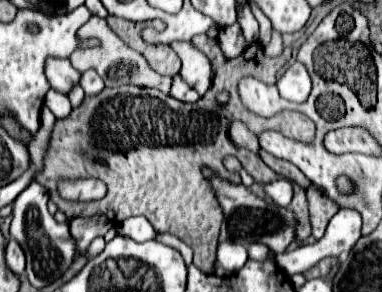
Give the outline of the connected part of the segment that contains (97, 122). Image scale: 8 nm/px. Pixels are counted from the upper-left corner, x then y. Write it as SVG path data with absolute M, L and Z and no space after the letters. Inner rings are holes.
M199 34L193 38L193 46L199 48L201 52L205 52L205 56L211 60L211 64L215 66L215 78L213 78L213 84L209 88L209 92L205 96L201 96L197 102L193 104L183 104L175 98L169 98L169 96L163 96L163 92L159 90L153 90L153 88L137 88L137 86L121 86L121 88L107 88L107 90L123 90L127 92L129 96L123 96L123 94L99 94L99 96L85 96L83 104L79 108L75 108L65 120L57 120L55 122L55 128L53 128L53 136L51 136L51 146L49 146L49 152L47 152L47 158L45 158L45 170L41 174L35 176L35 180L39 184L43 184L51 196L51 200L59 206L59 210L63 210L67 216L95 216L95 214L105 214L109 218L109 222L113 224L121 224L123 220L131 218L131 216L145 216L153 228L157 232L169 232L169 234L175 234L179 236L185 244L189 244L195 252L193 256L193 264L203 270L203 272L213 272L213 262L215 262L215 248L217 248L217 230L223 222L223 212L221 212L221 206L219 206L219 200L215 194L199 194L199 192L193 192L195 188L199 188L199 184L203 182L203 188L211 188L211 186L205 186L205 176L201 172L201 168L209 168L213 170L219 178L227 180L227 182L235 182L235 174L227 172L225 166L223 166L223 158L227 154L235 154L245 168L249 168L249 172L253 174L253 178L257 182L273 182L273 180L279 180L281 176L271 170L261 158L259 154L247 150L247 148L239 148L233 144L231 136L229 136L229 126L231 122L235 120L241 120L247 128L255 128L255 134L261 134L265 132L267 128L274 128L275 130L282 132L282 134L288 138L301 141L304 143L311 143L315 137L316 127L315 124L305 115L299 115L299 117L290 112L290 119L288 121L284 119L285 125L283 129L279 124L279 118L261 118L253 112L249 112L241 98L239 98L239 92L237 92L237 86L239 86L239 80L241 78L247 78L247 76L253 76L257 80L269 80L267 84L275 84L277 82L277 72L285 66L285 52L275 56L275 58L269 58L263 54L261 46L259 44L251 44L241 56L233 58L233 60L225 60L225 54L221 52L219 48L219 40L213 38L209 40L207 34ZM219 92L227 92L229 94L229 102L219 108L217 104L217 94ZM67 178L99 178L105 182L107 186L107 194L105 198L101 200L91 200L91 202L67 202L59 196L57 192L57 182L59 180L67 180ZM173 178L181 180L179 184L173 184Z

